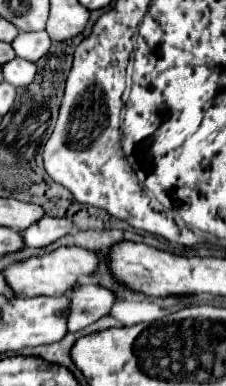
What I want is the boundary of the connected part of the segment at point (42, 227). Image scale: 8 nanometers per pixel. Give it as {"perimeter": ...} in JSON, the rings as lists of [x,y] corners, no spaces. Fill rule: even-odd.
{"perimeter":[[[42,216],[36,224],[32,224],[26,230],[20,230],[20,236],[26,246],[32,248],[42,248],[48,246],[50,242],[70,234],[74,230],[72,222],[66,218],[52,218],[52,216]]]}

